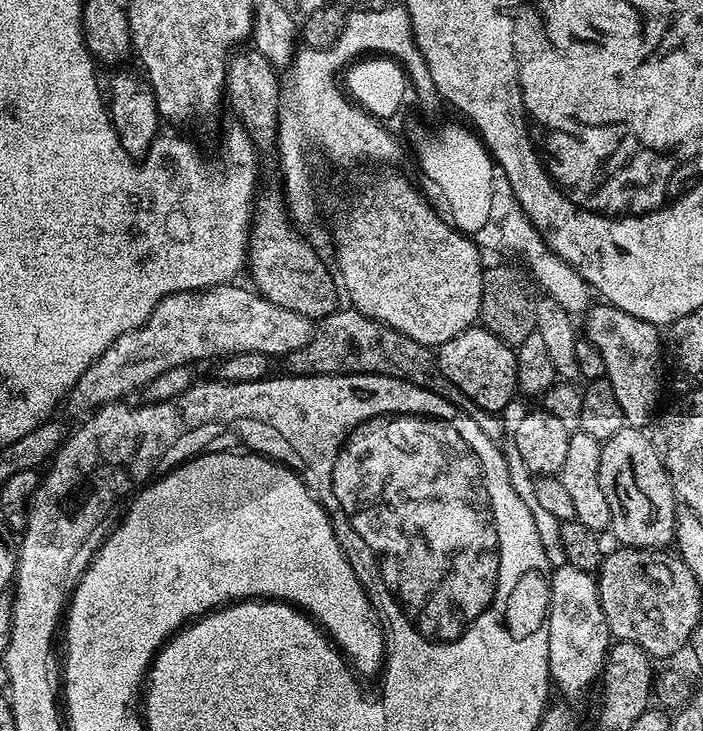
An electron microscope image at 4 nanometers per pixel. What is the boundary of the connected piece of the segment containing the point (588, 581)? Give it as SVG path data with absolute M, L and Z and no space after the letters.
M564 564L562 567L555 569L551 573L550 583L548 586L548 674L551 683L564 696L580 696L592 683L599 681L601 679L602 673L604 671L605 664L608 660L609 649L612 648L614 644L614 637L610 629L608 629L608 623L606 622L606 614L602 614L602 606L600 605L600 586L597 577L590 572L583 572L578 570L573 566L573 564Z

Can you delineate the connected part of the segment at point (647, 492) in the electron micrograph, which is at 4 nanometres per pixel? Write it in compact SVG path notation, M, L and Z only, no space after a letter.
M626 426L601 443L598 482L609 503L610 530L614 532L616 542L625 547L662 550L674 540L678 497L657 443L655 446L645 434L643 429Z

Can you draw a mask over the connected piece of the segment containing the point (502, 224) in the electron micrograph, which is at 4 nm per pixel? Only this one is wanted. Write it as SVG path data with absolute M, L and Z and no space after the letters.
M491 160L488 167L488 216L485 217L484 224L480 225L480 228L467 229L464 235L472 237L481 250L488 251L489 248L492 252L513 252L514 255L521 256L528 263L533 278L540 283L542 290L540 292L545 297L553 299L562 310L569 314L587 313L594 303L592 285L583 280L563 258L549 250L548 244L540 236L540 231L532 225L530 218L517 202L510 182L499 164Z

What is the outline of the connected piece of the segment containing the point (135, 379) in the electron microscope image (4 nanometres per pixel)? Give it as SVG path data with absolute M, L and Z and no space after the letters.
M236 282L221 283L218 288L210 288L199 294L178 292L174 296L156 305L150 318L138 328L131 328L122 338L114 338L110 346L93 362L78 378L78 382L68 391L66 405L72 412L89 413L105 404L123 401L132 391L143 390L147 384L154 382L158 374L166 374L166 370L174 370L174 366L199 365L199 360L210 356L223 358L233 352L261 352L270 358L286 358L294 350L300 350L310 342L314 335L314 321L302 314L294 314L294 310L286 310L282 306L274 306L266 297L251 287L239 288Z

